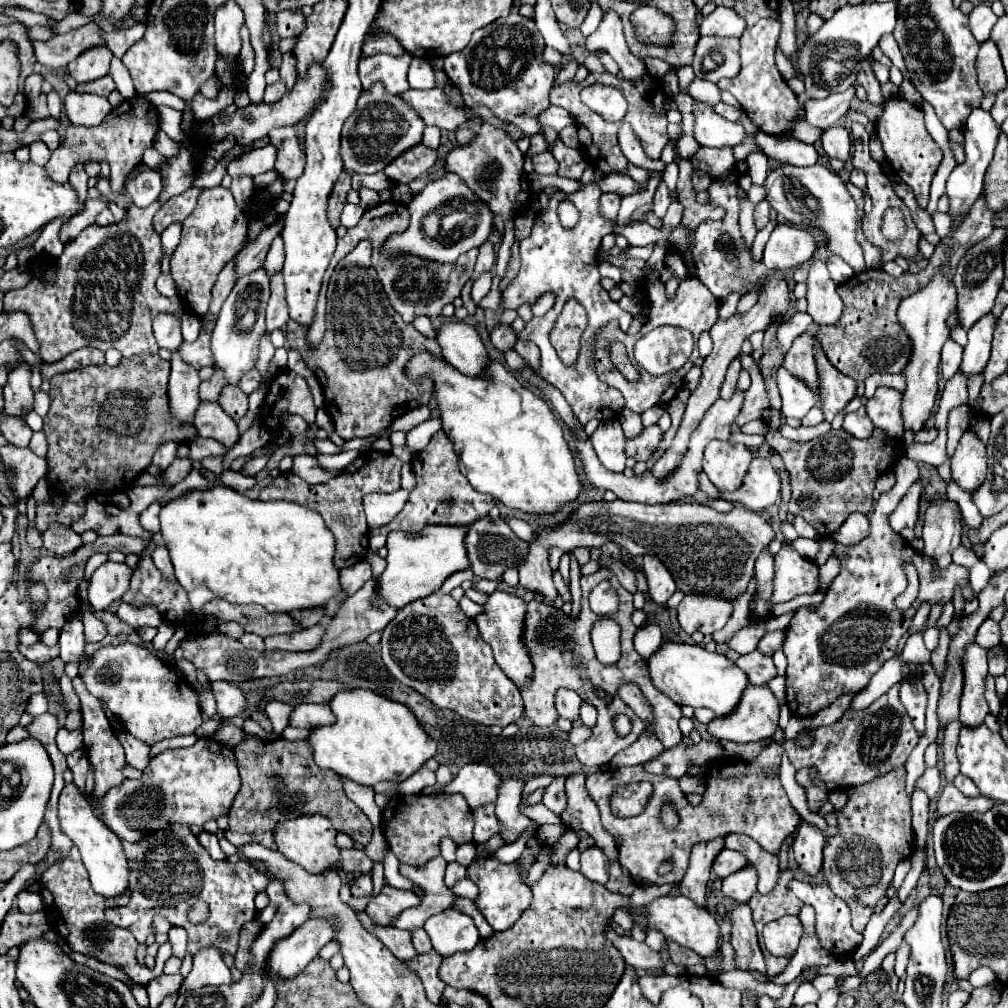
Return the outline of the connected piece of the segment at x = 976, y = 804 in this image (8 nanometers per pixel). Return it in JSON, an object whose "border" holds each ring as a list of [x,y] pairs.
{"border":[[[948,783],[940,791],[940,797],[936,803],[938,803],[938,809],[936,809],[938,815],[950,815],[956,811],[960,811],[960,813],[972,813],[972,811],[984,813],[994,805],[994,801],[986,799],[986,797],[976,797],[976,799],[964,797],[952,783]]]}

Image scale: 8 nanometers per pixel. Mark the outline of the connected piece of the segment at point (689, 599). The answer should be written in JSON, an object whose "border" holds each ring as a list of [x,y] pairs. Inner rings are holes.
{"border":[[[684,595],[684,599],[678,605],[678,621],[688,635],[692,635],[694,631],[710,635],[722,629],[730,615],[732,615],[732,603],[716,597]]]}

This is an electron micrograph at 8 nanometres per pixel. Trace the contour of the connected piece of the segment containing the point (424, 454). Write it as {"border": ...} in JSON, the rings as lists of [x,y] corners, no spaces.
{"border":[[[444,431],[434,433],[428,447],[412,457],[412,471],[416,475],[416,489],[410,493],[410,499],[406,501],[404,509],[388,523],[374,531],[370,531],[370,549],[376,551],[378,547],[386,545],[386,535],[394,529],[398,531],[420,531],[426,525],[472,525],[480,517],[486,517],[488,511],[496,505],[492,495],[478,493],[472,489],[468,479],[458,469],[458,457],[452,449],[450,439]]]}

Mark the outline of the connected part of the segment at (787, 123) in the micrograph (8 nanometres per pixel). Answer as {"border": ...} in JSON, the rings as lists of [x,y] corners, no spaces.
{"border":[[[764,17],[752,29],[746,29],[744,35],[740,37],[740,43],[742,43],[740,73],[732,79],[724,79],[718,83],[720,89],[730,91],[738,99],[744,113],[760,131],[776,137],[790,133],[794,125],[800,121],[800,117],[804,117],[804,107],[798,103],[798,95],[786,85],[774,61],[778,35],[780,35],[780,19],[774,19],[774,17],[770,19]]]}

